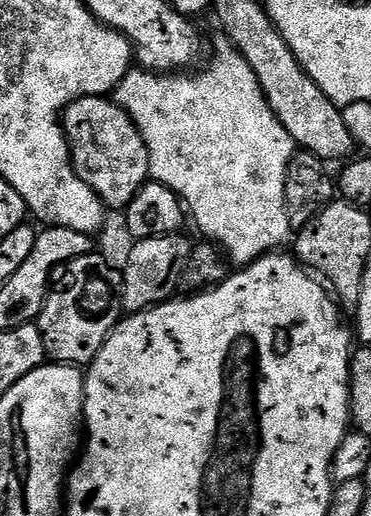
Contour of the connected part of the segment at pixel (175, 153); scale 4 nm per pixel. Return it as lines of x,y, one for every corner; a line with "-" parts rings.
224,38
218,40
217,53
213,56
213,65
210,68
205,68
202,72
195,73
194,76
185,76
189,74
158,74
144,70
130,70
118,82
115,89
115,99
117,105
135,122
135,126
147,146
150,177
156,183
167,186
181,197
182,201
187,205
187,212
191,217
192,223
194,220
201,227
201,232
205,235
202,237
208,238
210,241
220,245
226,257
232,263
234,260
237,266
244,266
254,264
261,256
268,256
270,252
278,251
282,246
290,243
291,229
287,222
287,206
285,205
285,175
289,169
289,160
293,157
295,145
291,134
287,134
287,130
283,130
279,118
275,118
275,114
259,86
259,78
255,78
251,66
247,66
247,62
237,53
237,49
228,40

